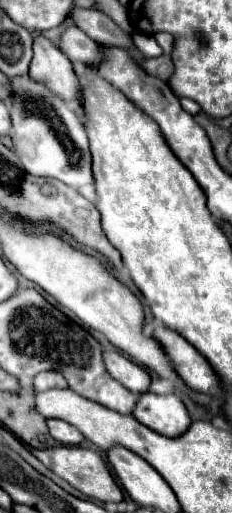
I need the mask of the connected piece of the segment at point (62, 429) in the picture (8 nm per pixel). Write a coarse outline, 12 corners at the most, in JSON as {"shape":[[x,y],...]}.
{"shape":[[49,419],[51,437],[63,445],[79,445],[81,433],[65,421]]}

